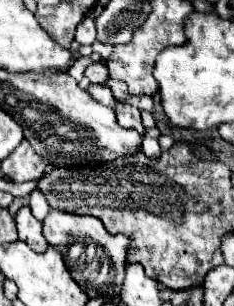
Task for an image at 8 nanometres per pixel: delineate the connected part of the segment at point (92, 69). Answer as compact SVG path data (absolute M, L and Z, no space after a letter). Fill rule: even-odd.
M93 63L85 69L85 77L91 83L105 83L107 81L107 67L103 63Z

